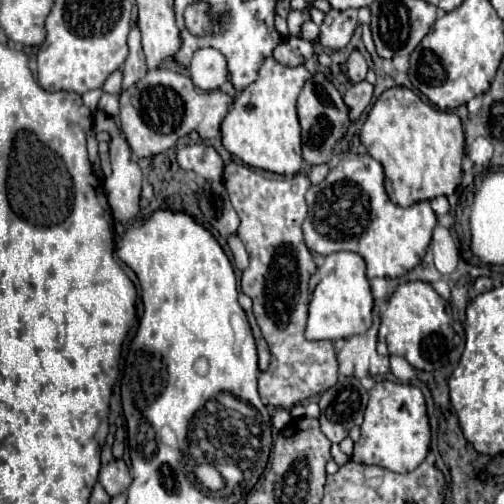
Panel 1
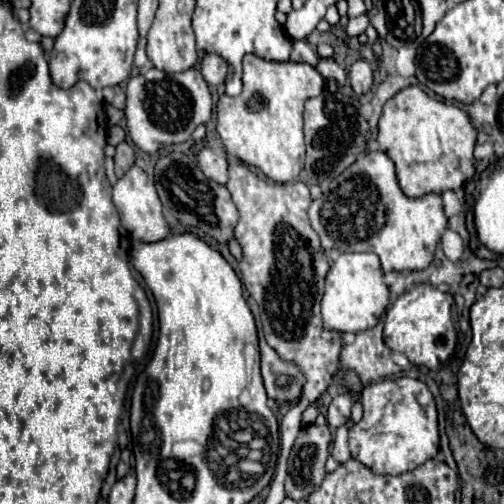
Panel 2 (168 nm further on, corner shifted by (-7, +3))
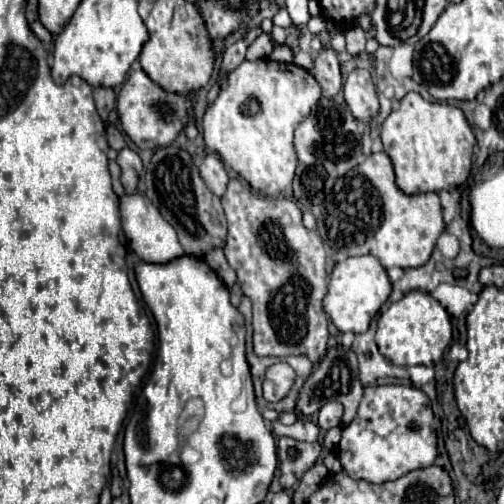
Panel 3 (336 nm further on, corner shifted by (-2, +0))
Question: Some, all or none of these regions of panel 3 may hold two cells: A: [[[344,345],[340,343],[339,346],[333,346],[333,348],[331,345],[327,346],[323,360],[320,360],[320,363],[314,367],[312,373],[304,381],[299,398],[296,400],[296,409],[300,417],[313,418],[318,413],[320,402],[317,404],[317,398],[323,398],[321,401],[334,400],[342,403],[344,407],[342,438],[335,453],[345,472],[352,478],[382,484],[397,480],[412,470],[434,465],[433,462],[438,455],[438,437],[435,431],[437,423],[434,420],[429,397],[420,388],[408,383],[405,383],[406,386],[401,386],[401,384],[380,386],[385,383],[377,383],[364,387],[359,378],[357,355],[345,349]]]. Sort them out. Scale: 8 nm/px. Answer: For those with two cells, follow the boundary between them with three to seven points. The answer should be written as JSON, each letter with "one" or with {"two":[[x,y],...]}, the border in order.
{"A":{"two":[[364,387],[354,417],[347,424],[343,425]]}}

